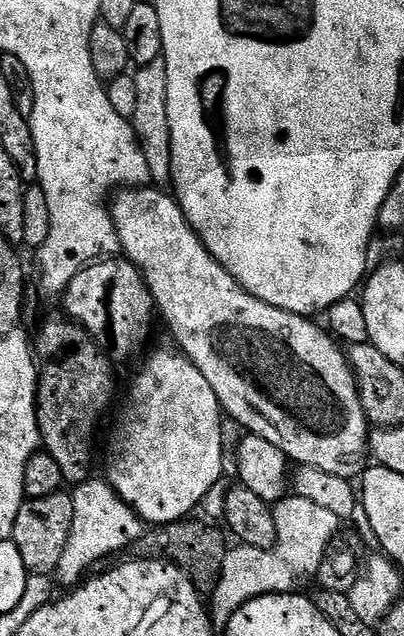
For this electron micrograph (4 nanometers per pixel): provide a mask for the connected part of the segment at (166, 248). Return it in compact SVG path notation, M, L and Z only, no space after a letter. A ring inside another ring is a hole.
M157 186L118 191L111 200L111 215L113 217L113 225L117 231L117 243L124 259L130 260L141 271L142 276L145 277L145 284L149 287L149 293L153 295L153 303L160 319L162 316L169 323L169 328L173 331L174 338L177 339L178 345L176 344L176 347L193 361L193 365L203 374L203 378L207 378L207 382L211 382L211 390L215 390L224 415L228 419L230 416L231 419L238 420L245 427L244 431L246 433L259 438L267 438L267 442L273 443L274 446L279 446L279 450L283 450L283 454L288 456L294 465L314 467L315 470L323 470L326 474L337 475L339 478L350 482L356 481L364 473L367 461L371 456L369 451L371 425L365 416L363 402L359 402L357 379L353 377L353 367L349 364L342 345L322 325L321 329L319 325L313 324L317 322L312 319L296 316L287 310L279 310L275 306L271 306L267 302L247 294L247 290L243 290L231 278L226 268L203 246L193 227L187 222L183 210L177 204L176 199L168 191L162 190Z

